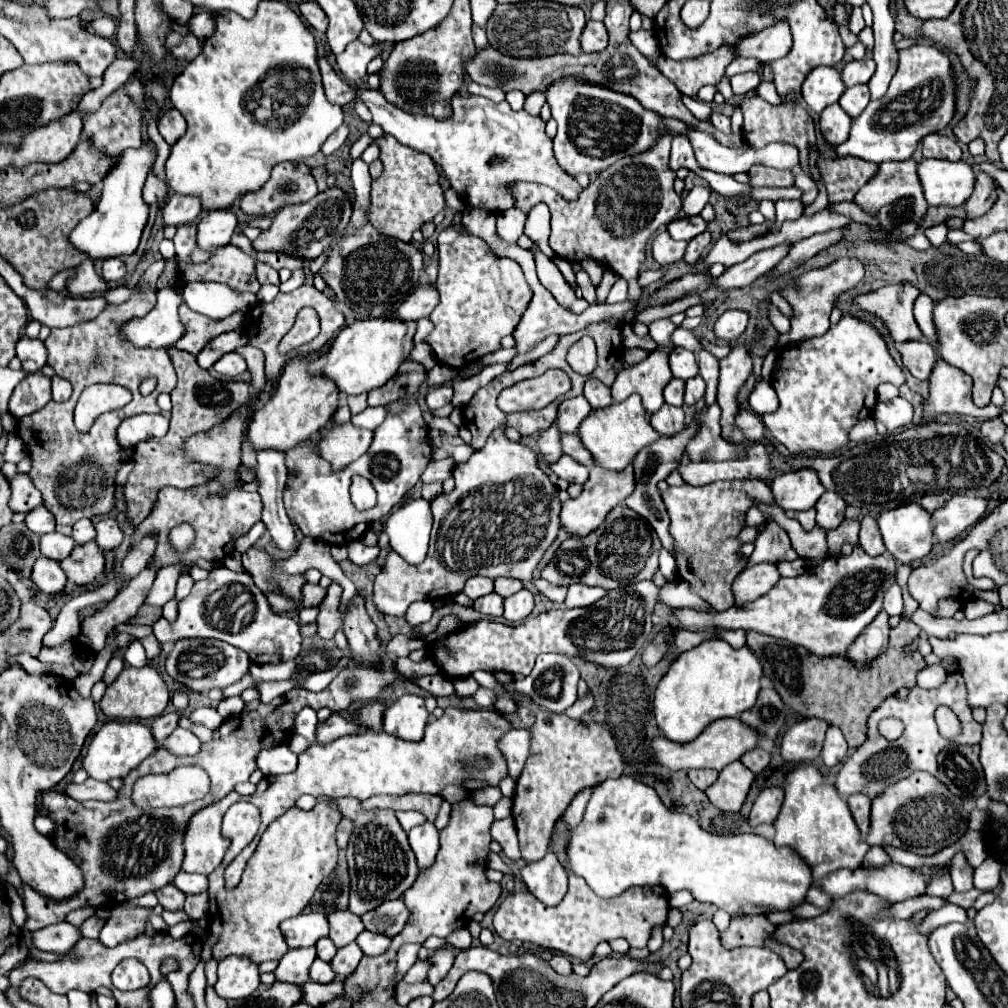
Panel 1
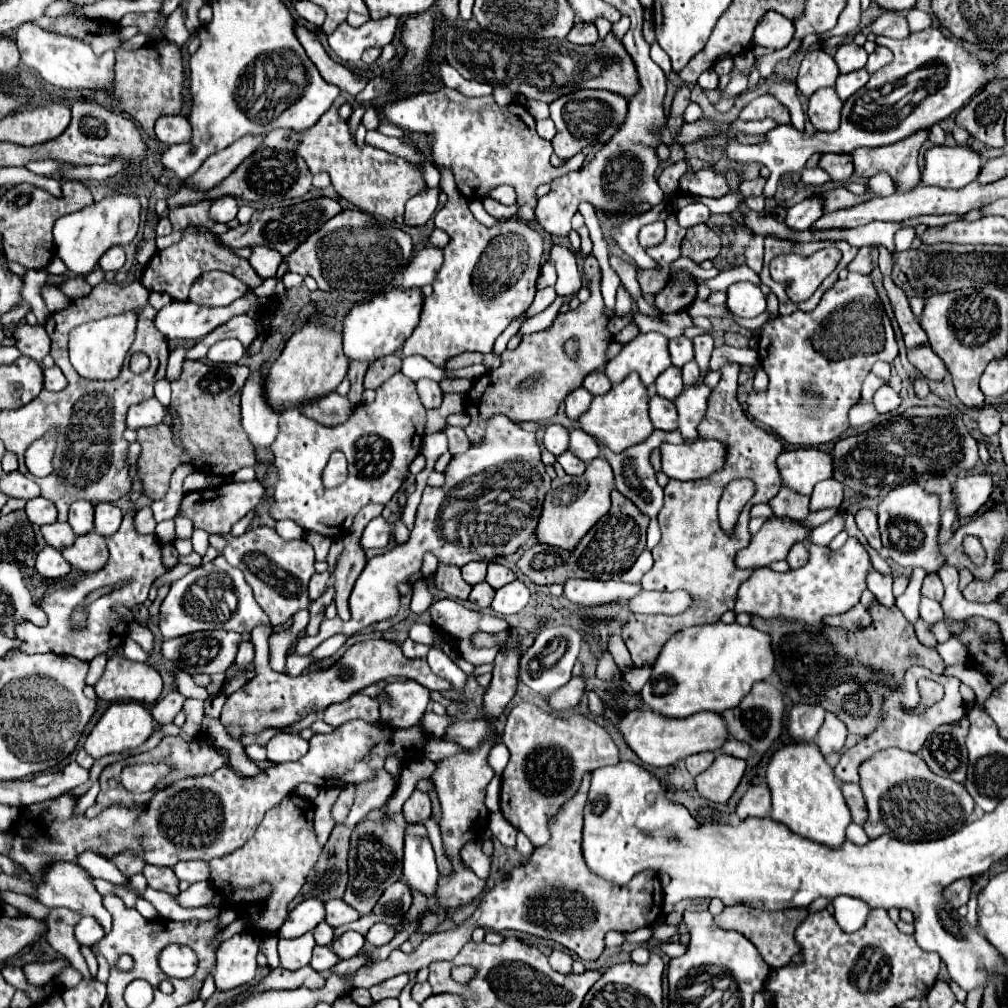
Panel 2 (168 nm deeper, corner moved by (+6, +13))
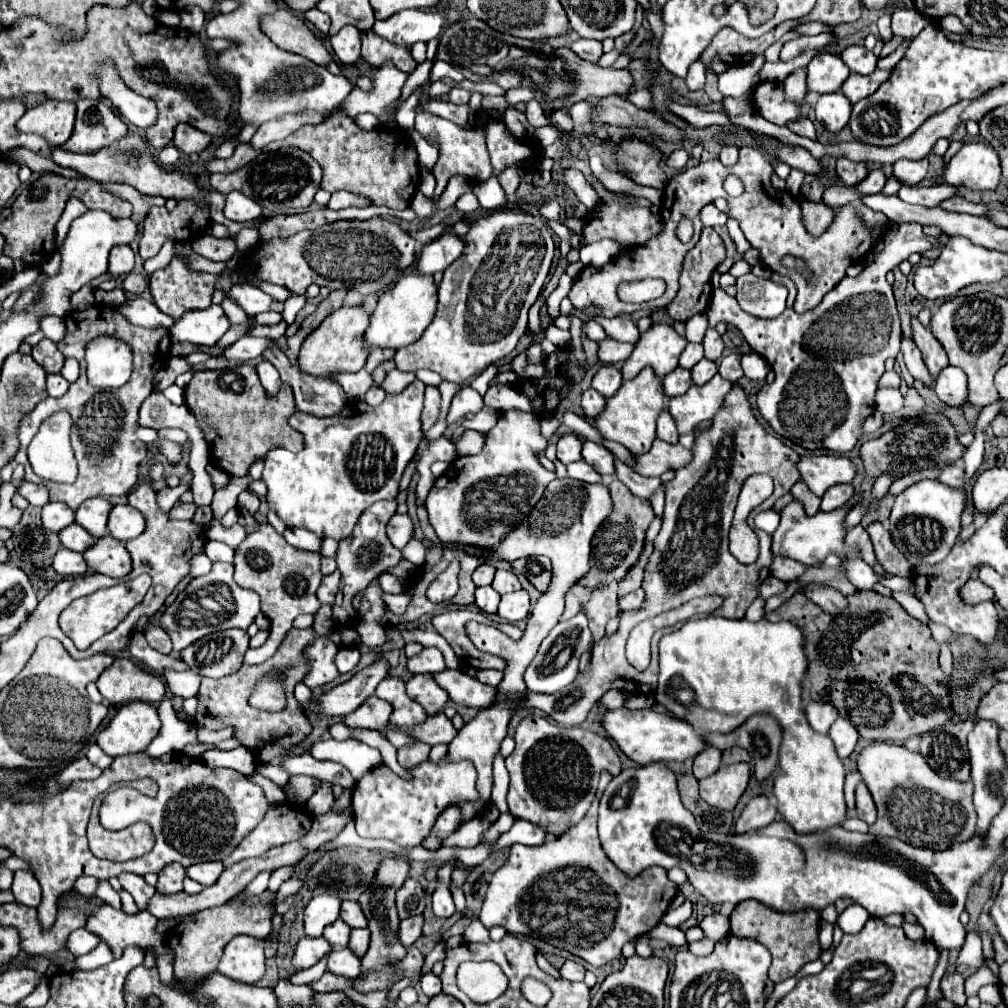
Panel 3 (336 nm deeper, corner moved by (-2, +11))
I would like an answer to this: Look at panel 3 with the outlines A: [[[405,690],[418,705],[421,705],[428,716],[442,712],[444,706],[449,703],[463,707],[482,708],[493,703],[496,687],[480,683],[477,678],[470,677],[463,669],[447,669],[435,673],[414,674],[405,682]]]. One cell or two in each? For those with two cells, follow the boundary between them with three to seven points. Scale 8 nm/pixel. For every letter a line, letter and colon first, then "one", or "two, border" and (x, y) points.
A: two, border (432, 674), (432, 678), (448, 694), (451, 702)

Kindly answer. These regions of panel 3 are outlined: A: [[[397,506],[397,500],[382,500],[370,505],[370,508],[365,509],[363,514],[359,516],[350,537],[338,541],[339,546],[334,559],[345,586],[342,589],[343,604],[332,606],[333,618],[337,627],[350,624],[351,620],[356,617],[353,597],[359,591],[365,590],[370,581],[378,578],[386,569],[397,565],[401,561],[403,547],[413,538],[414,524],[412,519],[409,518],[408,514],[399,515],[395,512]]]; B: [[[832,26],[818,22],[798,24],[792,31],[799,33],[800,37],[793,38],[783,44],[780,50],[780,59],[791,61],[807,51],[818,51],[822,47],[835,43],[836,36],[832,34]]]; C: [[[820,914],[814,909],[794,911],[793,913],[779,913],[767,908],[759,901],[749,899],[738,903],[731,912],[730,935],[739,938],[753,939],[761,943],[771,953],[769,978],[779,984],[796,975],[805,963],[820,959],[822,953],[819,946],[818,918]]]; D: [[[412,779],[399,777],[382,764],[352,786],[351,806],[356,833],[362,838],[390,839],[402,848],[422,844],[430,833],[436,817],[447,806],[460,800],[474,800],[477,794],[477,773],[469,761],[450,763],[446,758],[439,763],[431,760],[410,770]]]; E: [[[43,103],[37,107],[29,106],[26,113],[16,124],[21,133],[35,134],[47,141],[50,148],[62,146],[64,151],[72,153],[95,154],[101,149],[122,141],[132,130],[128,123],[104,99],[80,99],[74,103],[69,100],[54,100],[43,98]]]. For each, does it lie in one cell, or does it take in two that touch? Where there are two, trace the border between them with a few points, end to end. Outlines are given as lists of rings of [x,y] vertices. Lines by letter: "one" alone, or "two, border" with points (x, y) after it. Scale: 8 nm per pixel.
A: two, border (396, 512), (388, 519), (385, 533), (388, 540), (401, 550)
B: two, border (831, 33), (824, 31), (813, 35), (801, 36)
C: one
D: one
E: two, border (76, 103), (72, 131), (62, 145)

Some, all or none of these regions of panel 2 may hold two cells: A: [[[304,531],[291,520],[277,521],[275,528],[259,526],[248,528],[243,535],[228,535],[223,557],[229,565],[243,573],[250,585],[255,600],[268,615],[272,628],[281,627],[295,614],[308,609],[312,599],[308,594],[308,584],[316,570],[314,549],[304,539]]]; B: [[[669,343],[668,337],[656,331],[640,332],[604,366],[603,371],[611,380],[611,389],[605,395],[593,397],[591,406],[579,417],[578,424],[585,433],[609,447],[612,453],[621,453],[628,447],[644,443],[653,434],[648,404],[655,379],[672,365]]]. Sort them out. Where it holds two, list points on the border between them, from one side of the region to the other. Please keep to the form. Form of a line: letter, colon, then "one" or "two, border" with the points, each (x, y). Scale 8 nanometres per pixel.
A: two, border (275, 528), (274, 530), (282, 538), (303, 538)
B: two, border (612, 384), (619, 382), (631, 372), (635, 372), (639, 375), (642, 384), (650, 389)

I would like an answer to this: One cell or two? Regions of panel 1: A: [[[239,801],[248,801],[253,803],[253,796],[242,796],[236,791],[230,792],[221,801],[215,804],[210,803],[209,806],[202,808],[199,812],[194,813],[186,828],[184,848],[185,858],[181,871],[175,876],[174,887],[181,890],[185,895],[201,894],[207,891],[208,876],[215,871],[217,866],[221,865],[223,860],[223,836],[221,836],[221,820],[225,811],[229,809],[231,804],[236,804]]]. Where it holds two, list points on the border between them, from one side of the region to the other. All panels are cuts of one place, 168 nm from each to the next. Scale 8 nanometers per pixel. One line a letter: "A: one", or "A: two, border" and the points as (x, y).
A: two, border (181, 871), (202, 873), (207, 876)

